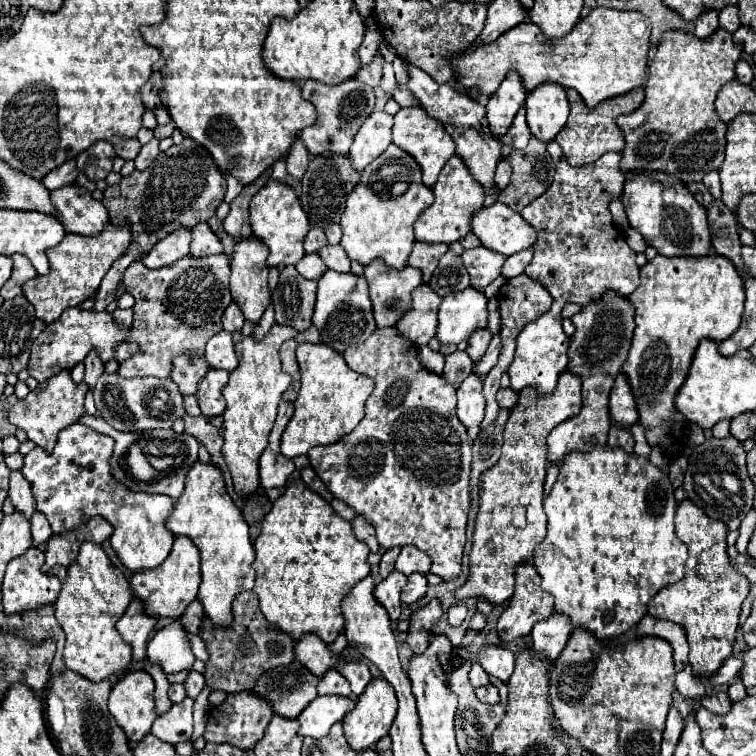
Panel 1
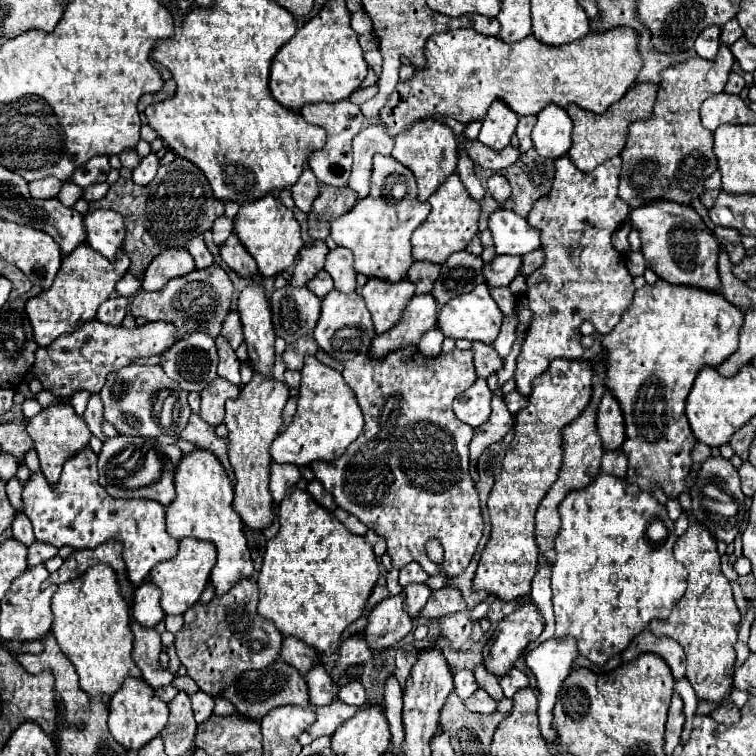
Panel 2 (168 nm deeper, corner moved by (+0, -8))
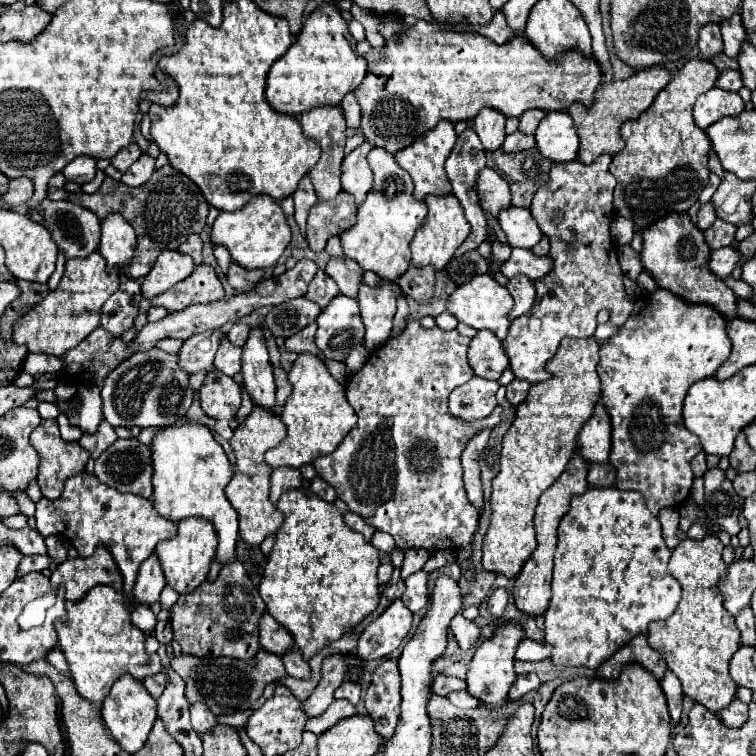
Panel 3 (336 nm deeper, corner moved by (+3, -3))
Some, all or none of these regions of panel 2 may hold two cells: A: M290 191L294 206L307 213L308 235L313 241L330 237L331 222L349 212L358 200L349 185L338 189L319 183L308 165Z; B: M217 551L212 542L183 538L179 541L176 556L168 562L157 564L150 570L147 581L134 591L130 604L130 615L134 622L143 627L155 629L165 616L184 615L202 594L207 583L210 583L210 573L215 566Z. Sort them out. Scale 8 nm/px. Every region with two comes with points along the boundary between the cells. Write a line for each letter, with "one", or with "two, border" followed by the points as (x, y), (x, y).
A: two, border (321, 184), (317, 188), (317, 194), (311, 204), (309, 213)
B: two, border (147, 581), (150, 581), (159, 591), (159, 604), (162, 611), (166, 614)

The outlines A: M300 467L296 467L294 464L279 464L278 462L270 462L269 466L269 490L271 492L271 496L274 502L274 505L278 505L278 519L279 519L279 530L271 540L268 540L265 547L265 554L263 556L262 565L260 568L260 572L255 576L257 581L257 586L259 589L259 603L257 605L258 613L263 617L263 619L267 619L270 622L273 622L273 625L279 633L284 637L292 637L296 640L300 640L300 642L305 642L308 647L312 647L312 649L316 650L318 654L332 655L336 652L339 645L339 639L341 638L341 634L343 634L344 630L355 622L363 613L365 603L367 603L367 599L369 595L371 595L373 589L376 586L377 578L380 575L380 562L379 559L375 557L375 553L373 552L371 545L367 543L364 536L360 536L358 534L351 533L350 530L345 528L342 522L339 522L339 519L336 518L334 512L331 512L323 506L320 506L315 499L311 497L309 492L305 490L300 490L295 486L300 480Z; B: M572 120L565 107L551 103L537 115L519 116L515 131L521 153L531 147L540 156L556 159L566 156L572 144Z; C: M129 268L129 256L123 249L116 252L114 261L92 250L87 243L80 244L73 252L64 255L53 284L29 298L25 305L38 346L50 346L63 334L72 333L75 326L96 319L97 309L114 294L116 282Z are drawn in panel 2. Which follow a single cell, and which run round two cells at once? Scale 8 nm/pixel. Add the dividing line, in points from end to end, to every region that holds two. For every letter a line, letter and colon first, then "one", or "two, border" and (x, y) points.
A: two, border (294, 485), (291, 485), (285, 491), (280, 502), (277, 504)
B: two, border (536, 115), (531, 131), (534, 146)
C: one

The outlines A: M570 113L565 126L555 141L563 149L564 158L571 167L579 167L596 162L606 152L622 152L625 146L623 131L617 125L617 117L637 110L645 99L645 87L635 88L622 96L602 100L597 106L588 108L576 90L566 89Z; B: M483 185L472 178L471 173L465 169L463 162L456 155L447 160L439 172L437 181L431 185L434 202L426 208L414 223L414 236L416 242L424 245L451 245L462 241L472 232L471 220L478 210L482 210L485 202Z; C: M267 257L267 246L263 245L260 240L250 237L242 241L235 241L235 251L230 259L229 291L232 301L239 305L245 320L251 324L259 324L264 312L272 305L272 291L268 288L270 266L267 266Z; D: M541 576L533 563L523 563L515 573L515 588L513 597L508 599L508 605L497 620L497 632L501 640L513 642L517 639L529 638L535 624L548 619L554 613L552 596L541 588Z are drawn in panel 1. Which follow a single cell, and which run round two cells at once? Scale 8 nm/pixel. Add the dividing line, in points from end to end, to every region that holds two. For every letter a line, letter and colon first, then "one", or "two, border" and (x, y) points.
A: one
B: one
C: one
D: one

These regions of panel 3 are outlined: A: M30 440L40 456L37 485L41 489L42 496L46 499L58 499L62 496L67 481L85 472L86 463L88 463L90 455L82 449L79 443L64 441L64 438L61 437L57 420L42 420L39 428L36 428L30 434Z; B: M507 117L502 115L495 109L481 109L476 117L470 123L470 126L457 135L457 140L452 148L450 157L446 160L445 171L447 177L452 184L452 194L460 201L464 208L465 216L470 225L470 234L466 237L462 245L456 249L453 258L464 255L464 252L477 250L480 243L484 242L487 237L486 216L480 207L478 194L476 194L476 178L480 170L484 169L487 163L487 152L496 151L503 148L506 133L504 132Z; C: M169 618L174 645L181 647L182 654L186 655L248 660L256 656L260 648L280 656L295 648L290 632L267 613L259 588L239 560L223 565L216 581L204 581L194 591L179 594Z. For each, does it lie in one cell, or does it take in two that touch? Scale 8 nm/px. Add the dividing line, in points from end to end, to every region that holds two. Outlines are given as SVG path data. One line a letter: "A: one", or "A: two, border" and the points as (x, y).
A: one
B: two, border (471, 123), (478, 138), (486, 152)
C: two, border (266, 611), (258, 622), (258, 640), (261, 647)

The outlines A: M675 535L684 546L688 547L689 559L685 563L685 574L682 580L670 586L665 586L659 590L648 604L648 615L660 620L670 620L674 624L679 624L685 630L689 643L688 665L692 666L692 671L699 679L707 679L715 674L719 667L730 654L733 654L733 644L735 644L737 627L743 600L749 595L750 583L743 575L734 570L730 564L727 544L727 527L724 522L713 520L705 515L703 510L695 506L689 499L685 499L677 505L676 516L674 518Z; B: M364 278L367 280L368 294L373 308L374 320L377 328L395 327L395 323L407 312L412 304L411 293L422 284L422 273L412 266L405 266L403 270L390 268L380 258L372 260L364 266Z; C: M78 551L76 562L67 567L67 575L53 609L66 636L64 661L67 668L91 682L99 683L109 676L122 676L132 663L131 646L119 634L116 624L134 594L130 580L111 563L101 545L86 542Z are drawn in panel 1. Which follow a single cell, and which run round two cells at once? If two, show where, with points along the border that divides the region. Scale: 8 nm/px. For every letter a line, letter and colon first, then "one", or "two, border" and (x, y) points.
A: one
B: one
C: one

